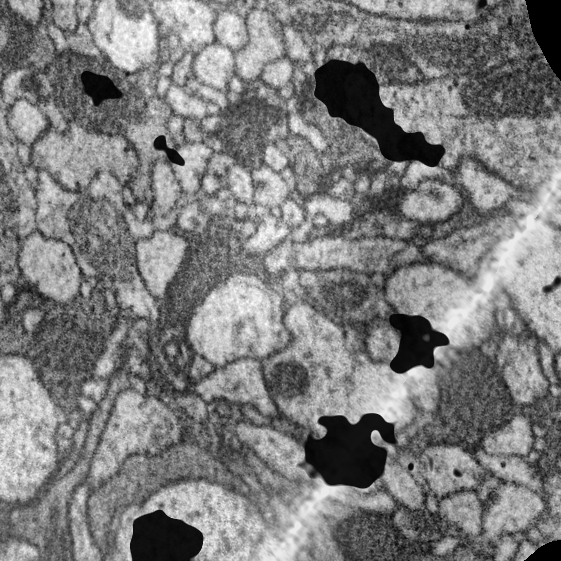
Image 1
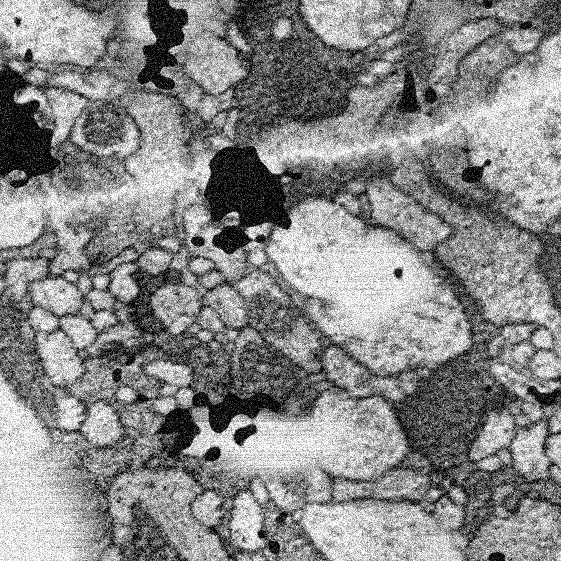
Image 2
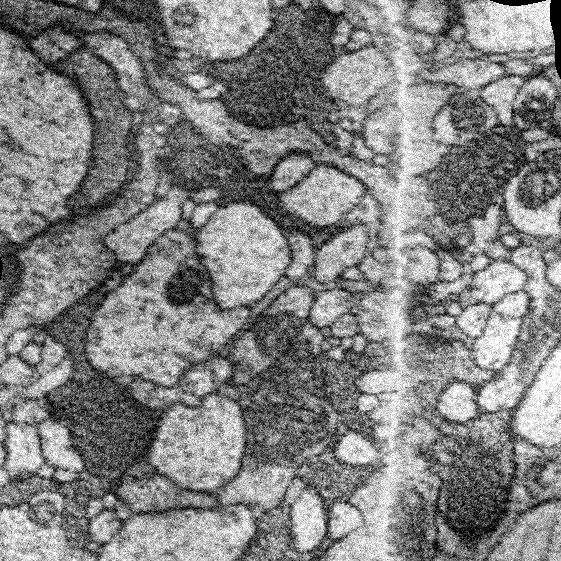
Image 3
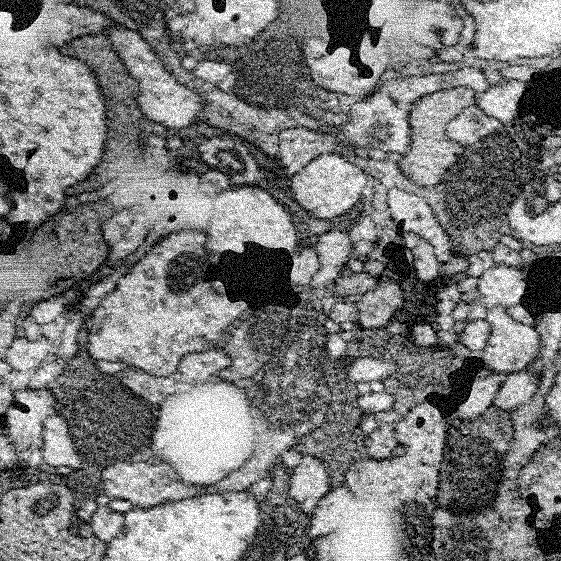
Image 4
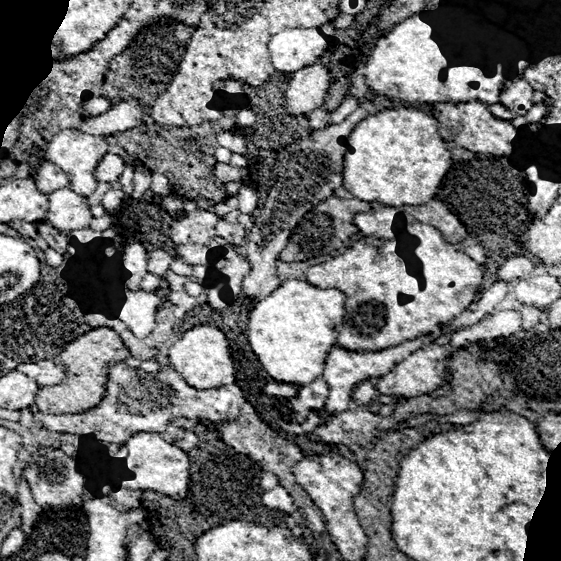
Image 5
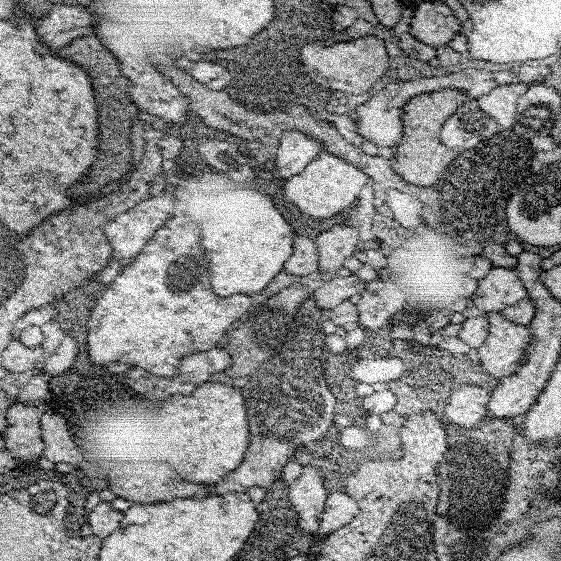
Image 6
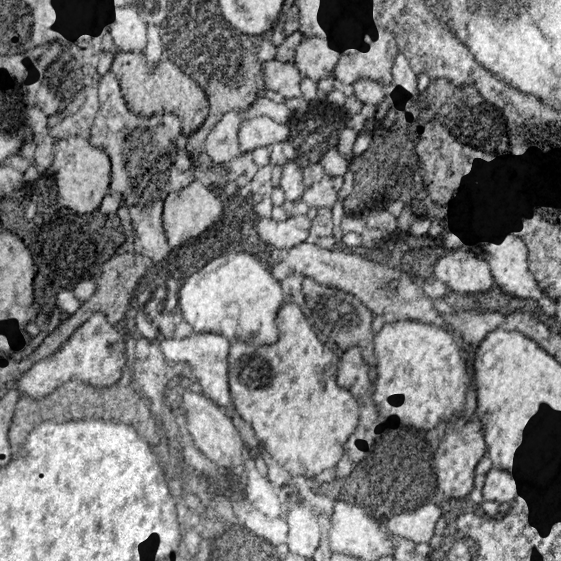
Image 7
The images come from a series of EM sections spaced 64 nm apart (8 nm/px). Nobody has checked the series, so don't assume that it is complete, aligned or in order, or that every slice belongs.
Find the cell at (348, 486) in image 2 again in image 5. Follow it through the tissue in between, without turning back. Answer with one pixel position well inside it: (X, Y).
(472, 124)

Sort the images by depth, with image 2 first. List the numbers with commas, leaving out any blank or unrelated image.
2, 3, 6, 4, 5, 7, 1

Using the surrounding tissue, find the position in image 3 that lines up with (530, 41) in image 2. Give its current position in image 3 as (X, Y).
(39, 53)

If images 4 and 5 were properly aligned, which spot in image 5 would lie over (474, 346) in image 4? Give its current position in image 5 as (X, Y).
(115, 161)

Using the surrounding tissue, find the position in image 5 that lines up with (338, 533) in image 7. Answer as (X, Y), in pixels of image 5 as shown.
(538, 261)

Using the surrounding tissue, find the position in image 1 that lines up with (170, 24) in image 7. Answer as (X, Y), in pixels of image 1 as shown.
(69, 100)

